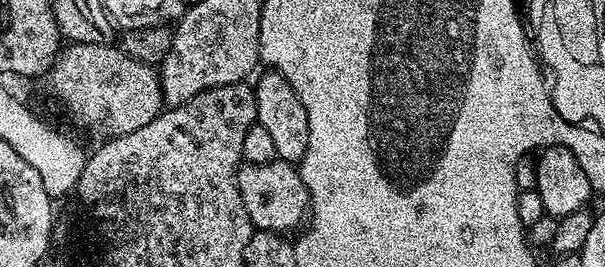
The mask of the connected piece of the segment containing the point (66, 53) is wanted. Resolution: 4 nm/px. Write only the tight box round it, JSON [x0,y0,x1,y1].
[48,42,164,136]

